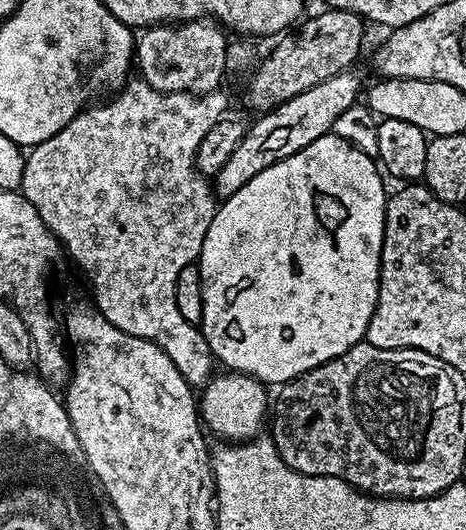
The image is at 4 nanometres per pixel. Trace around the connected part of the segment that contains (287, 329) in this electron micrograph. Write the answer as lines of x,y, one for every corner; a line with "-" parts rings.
328,134
317,138
317,142
309,142
305,150
297,150
297,154
289,154
289,158
261,170
257,178
249,178
249,182
245,182
245,186
241,186
237,194
226,197
216,207
215,217
209,226
209,234
205,234
205,242
201,246
197,263
203,295
201,331
209,342
212,356
220,365
224,364
224,369
251,376
254,380
262,380
267,386
282,386
290,380
297,379
301,374
345,354
345,350
349,350
366,337
373,310
377,306
381,246
389,195
388,189
383,189
382,179
384,180
384,177
381,175
380,165
372,157
366,156
357,146
345,142
345,138

